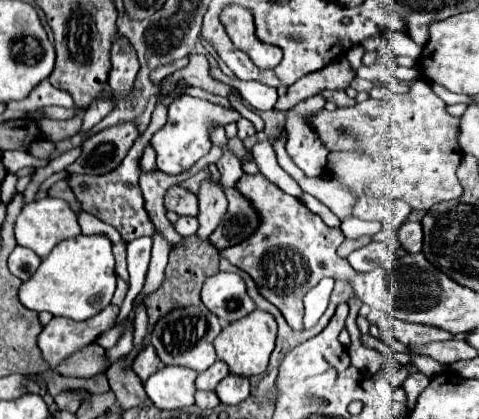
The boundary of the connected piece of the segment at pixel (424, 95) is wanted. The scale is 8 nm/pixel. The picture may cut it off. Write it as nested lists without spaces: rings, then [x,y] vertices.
[[[417,79],[409,93],[391,93],[385,101],[367,99],[347,109],[323,109],[311,119],[311,125],[329,151],[355,149],[375,157],[391,155],[393,199],[401,199],[413,209],[429,211],[435,203],[457,199],[463,193],[455,175],[463,157],[457,145],[459,119],[445,111],[445,103],[423,79]]]

